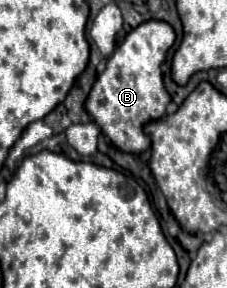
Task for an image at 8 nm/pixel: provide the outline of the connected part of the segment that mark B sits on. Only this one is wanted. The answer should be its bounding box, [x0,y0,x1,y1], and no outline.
[85,21,175,153]

